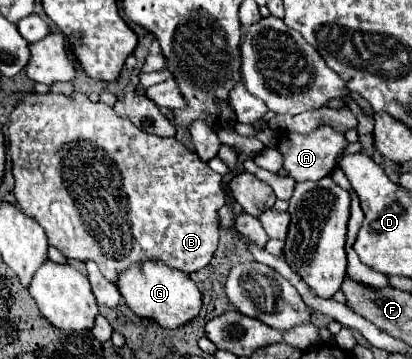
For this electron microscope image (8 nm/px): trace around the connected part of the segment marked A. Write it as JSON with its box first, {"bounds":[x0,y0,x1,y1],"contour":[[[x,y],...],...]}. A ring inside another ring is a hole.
{"bounds":[276,128,348,182],"contour":[[[318,128],[318,132],[310,132],[306,136],[294,134],[294,132],[278,134],[276,150],[284,158],[282,170],[296,182],[304,182],[304,180],[320,180],[320,178],[328,176],[328,172],[332,174],[334,166],[336,166],[336,158],[344,152],[346,146],[348,146],[348,142],[342,132],[334,132],[332,128]]]}

